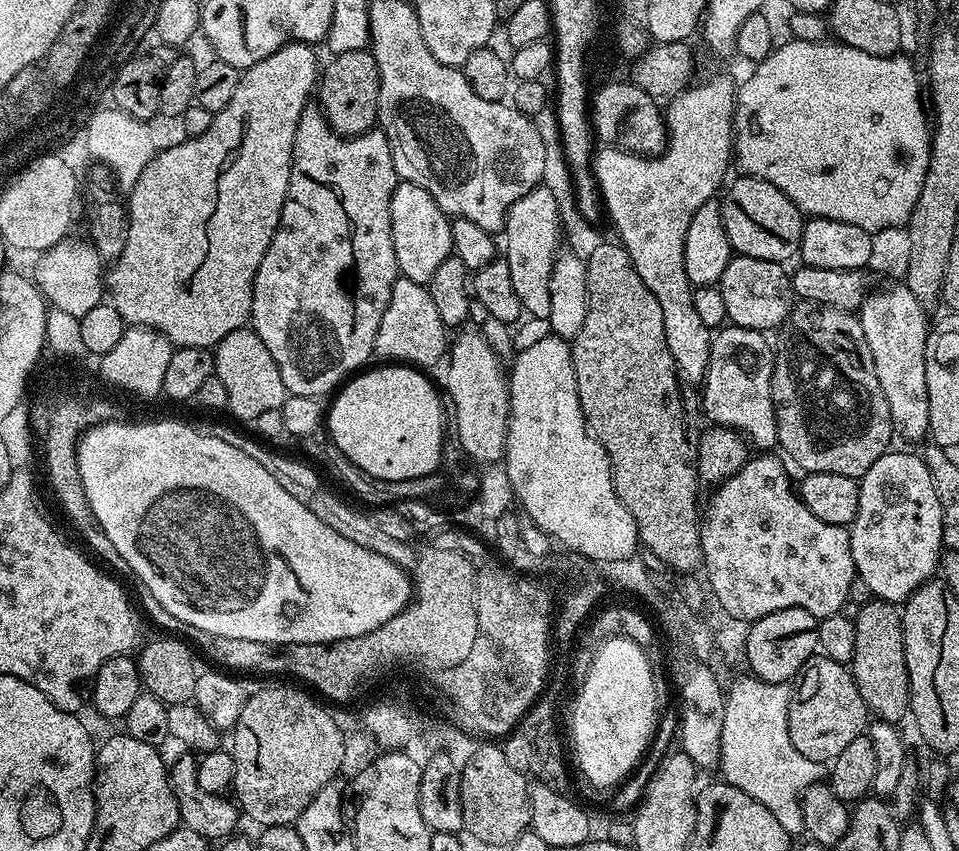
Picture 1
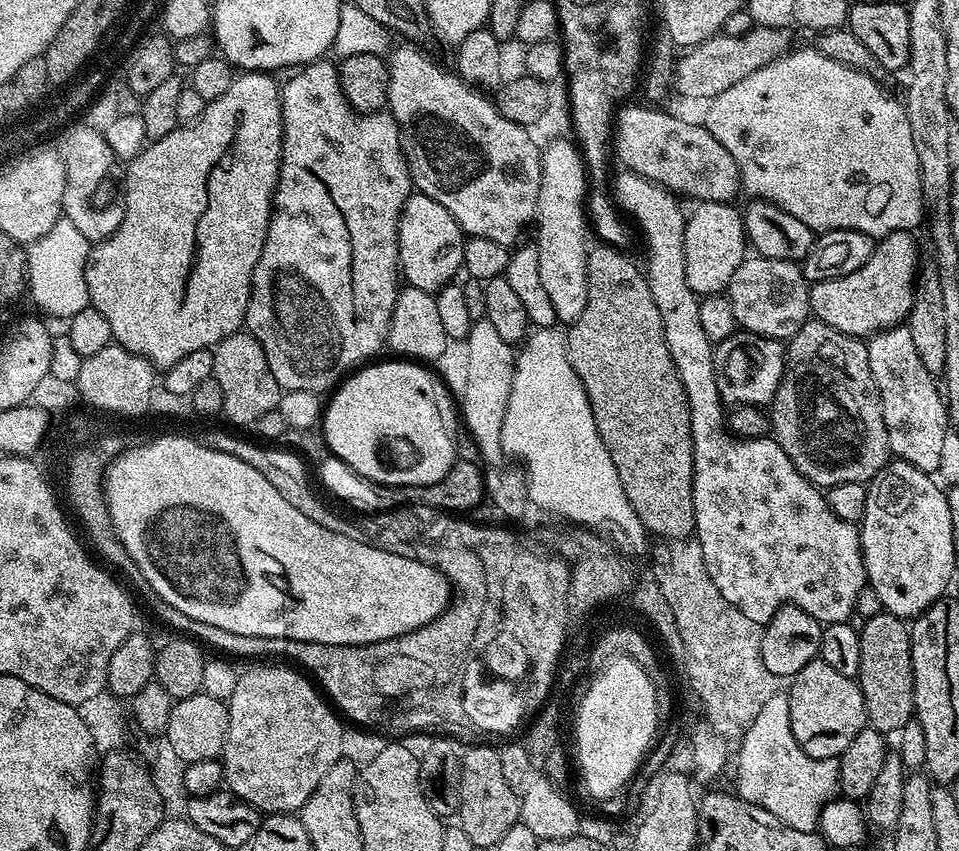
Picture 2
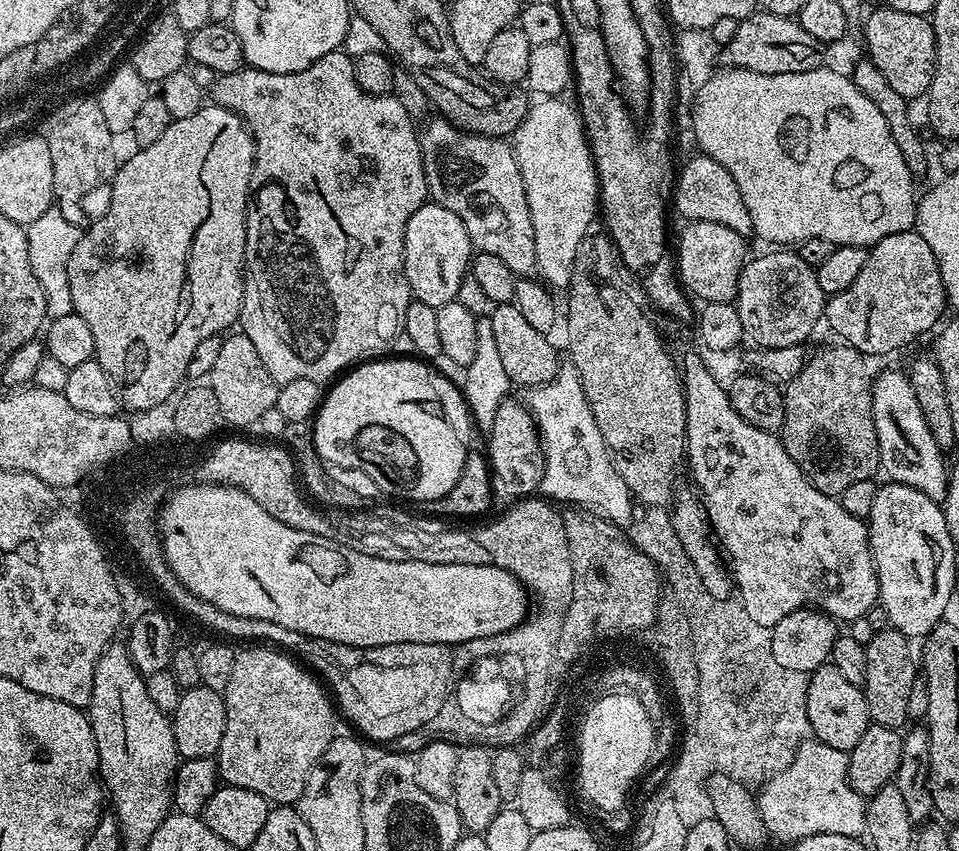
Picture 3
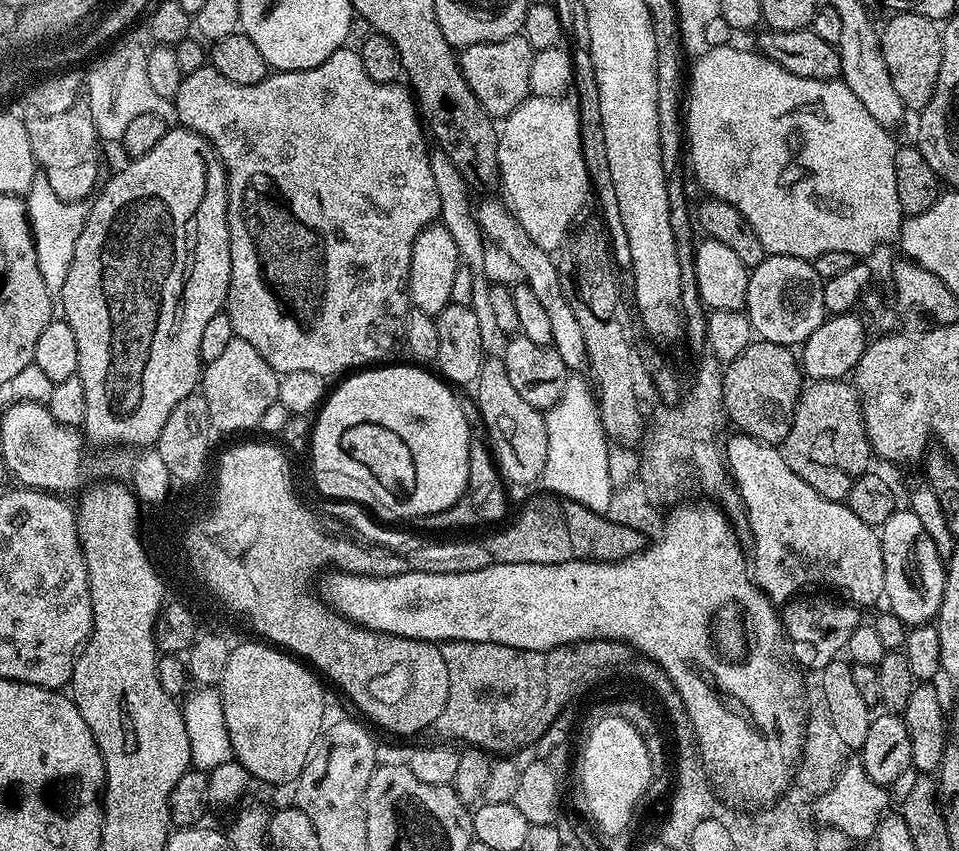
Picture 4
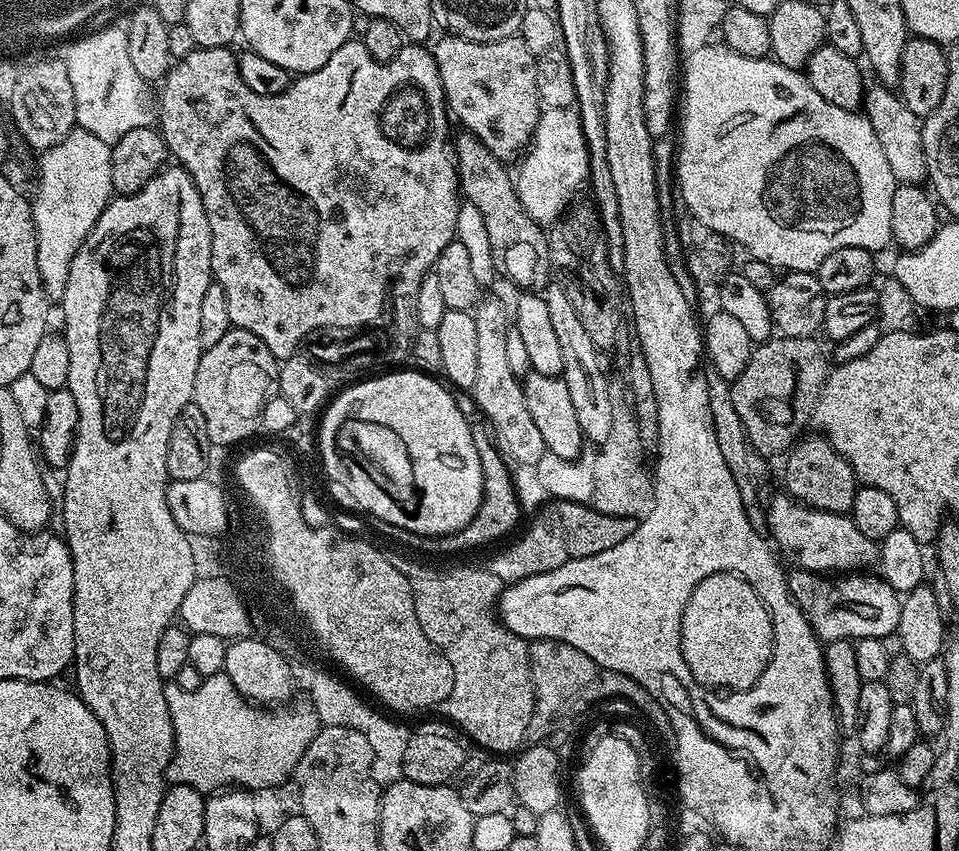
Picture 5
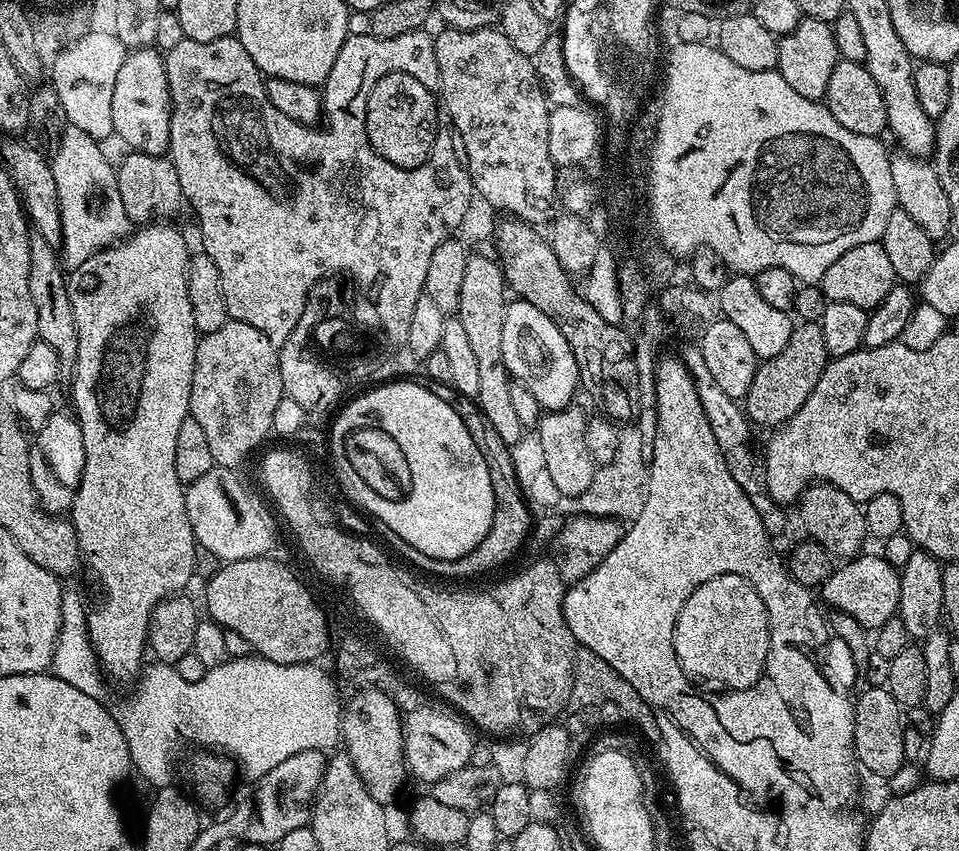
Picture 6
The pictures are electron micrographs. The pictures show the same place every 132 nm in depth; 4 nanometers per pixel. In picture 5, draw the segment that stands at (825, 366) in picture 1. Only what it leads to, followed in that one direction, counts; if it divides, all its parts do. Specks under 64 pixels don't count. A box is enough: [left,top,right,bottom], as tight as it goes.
[784,434,858,513]

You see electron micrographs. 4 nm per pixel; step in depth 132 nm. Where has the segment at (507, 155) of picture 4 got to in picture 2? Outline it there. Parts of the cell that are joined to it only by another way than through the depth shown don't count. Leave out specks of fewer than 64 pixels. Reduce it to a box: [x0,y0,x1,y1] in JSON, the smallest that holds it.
[536,139,590,326]

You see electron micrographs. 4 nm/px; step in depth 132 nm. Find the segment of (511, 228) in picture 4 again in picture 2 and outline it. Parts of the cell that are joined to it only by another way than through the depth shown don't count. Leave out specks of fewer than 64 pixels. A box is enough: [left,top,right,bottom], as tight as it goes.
[387,46,542,246]

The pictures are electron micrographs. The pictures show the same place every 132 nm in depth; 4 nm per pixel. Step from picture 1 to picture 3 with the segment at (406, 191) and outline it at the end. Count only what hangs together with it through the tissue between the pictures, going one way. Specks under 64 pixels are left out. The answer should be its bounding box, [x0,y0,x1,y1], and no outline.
[404,202,473,309]

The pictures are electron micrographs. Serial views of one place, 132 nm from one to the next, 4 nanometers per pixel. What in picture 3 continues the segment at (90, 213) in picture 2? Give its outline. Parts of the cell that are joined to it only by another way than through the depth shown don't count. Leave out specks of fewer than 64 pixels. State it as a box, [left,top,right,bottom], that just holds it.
[44,94,120,228]

